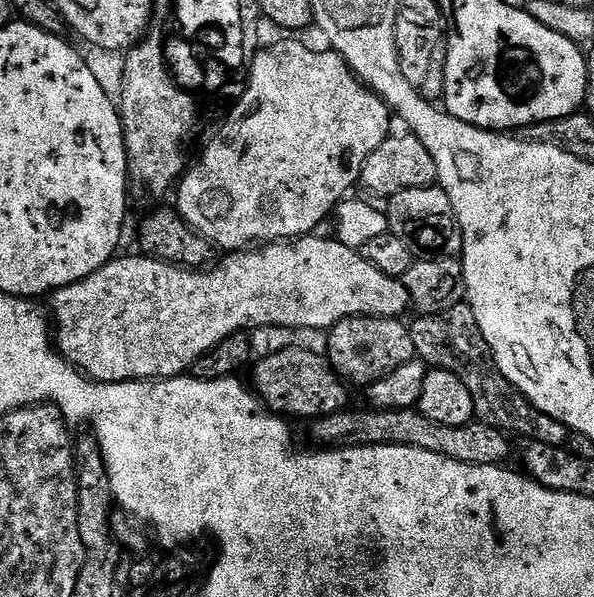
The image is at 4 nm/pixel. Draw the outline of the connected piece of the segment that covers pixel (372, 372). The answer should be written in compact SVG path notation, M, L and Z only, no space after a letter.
M350 316L330 329L325 355L333 370L348 385L366 386L393 374L397 366L416 359L417 353L410 330L399 318L386 316Z

